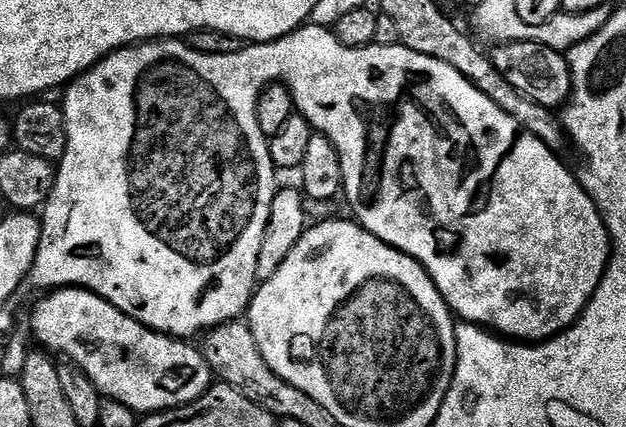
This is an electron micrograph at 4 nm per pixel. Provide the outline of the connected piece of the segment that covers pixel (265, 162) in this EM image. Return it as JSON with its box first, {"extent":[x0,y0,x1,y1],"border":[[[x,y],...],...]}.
{"extent":[29,23,610,343],"border":[[[313,23],[293,29],[288,36],[275,41],[247,44],[240,51],[228,55],[201,53],[190,48],[182,39],[159,39],[127,45],[110,53],[103,61],[96,62],[88,72],[80,74],[65,86],[66,98],[60,101],[60,108],[66,120],[66,150],[56,169],[52,195],[40,213],[42,238],[29,280],[35,281],[42,291],[63,287],[89,289],[141,325],[179,339],[194,339],[194,336],[197,338],[207,329],[214,329],[225,321],[239,320],[249,310],[250,299],[256,292],[256,259],[260,259],[260,243],[264,239],[270,204],[276,192],[276,170],[270,158],[270,142],[256,123],[256,103],[263,89],[275,83],[290,89],[295,110],[310,118],[315,134],[327,137],[336,147],[342,168],[342,193],[358,224],[376,235],[376,239],[419,261],[436,283],[447,305],[463,322],[481,325],[519,343],[537,343],[549,341],[557,333],[570,328],[586,310],[587,303],[602,281],[606,264],[610,262],[610,236],[594,200],[582,188],[581,180],[566,170],[564,162],[558,161],[559,154],[536,139],[536,135],[523,131],[516,119],[500,111],[500,107],[496,107],[484,91],[468,83],[456,67],[448,67],[448,63],[440,63],[440,59],[420,55],[403,44],[373,44],[365,49],[349,49],[336,39],[327,26]]]}

